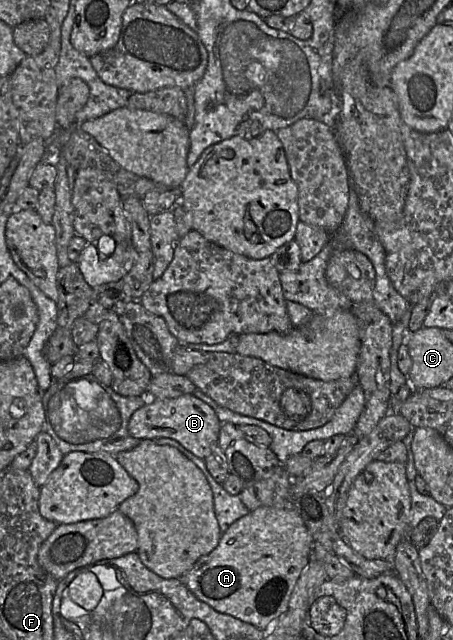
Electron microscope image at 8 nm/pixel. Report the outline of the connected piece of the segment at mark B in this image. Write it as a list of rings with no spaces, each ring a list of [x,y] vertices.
[[[185,394],[174,398],[149,399],[131,415],[128,431],[139,440],[172,438],[195,456],[204,459],[218,443],[220,426],[219,418],[208,404],[193,394]]]

